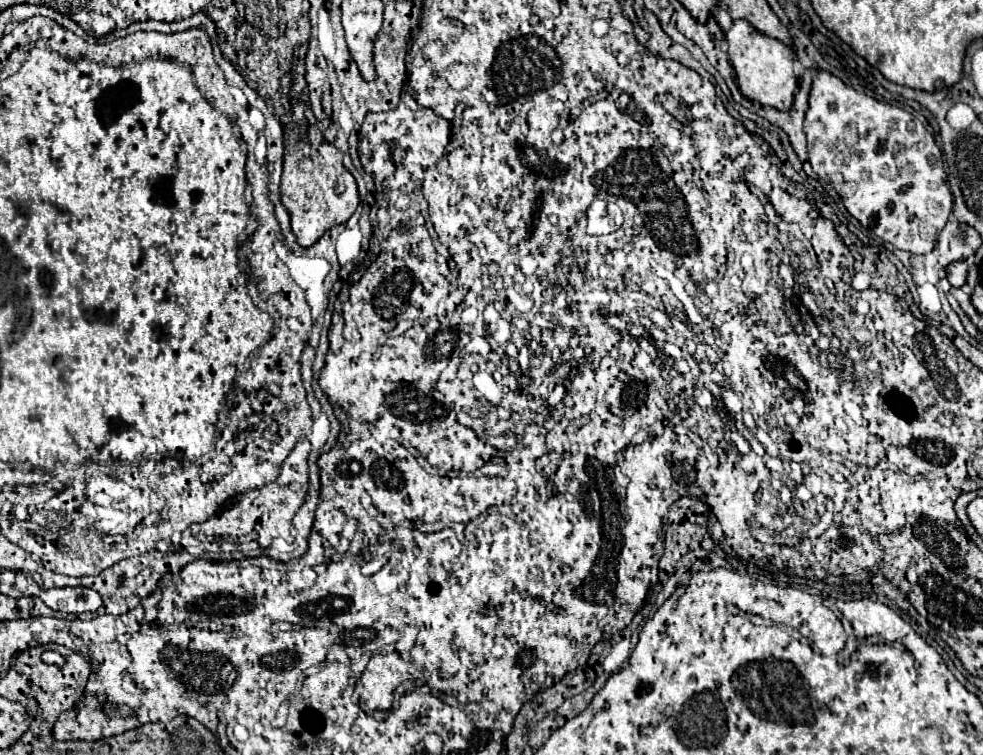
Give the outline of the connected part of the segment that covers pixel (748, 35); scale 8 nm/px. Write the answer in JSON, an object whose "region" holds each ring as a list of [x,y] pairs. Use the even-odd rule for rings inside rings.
{"region":[[[733,20],[733,26],[725,32],[725,38],[727,54],[737,72],[737,84],[743,96],[763,106],[789,110],[797,90],[797,78],[793,74],[793,50],[783,42],[761,34],[747,20]]]}

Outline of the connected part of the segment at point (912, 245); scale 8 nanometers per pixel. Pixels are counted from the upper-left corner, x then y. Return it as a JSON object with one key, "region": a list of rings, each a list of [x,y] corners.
{"region":[[[819,70],[809,92],[805,134],[813,172],[835,188],[849,214],[855,216],[867,230],[911,254],[927,254],[935,246],[939,232],[951,214],[953,196],[943,170],[941,150],[913,114],[869,98],[843,84],[837,76]]]}

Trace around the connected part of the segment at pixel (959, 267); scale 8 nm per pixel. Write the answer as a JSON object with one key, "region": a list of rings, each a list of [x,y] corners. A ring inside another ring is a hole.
{"region":[[[951,262],[947,266],[947,280],[951,286],[961,288],[967,282],[967,262]]]}

